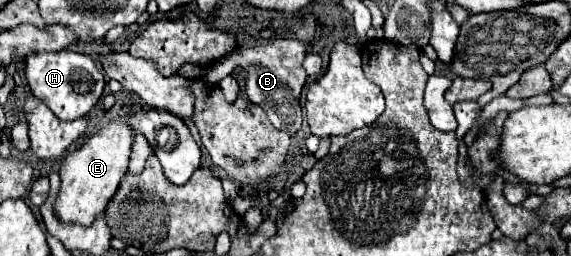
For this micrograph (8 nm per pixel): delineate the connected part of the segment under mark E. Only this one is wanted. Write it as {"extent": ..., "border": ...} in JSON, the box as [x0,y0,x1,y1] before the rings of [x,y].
{"extent":[53,110,133,228],"border":[[[123,110],[121,118],[111,120],[103,130],[99,130],[95,136],[83,142],[79,150],[71,152],[59,168],[61,174],[61,188],[57,194],[57,200],[53,204],[55,216],[63,222],[81,224],[83,228],[91,226],[91,222],[105,210],[107,202],[119,188],[119,182],[129,166],[129,152],[131,152],[131,138],[133,128],[123,122],[123,116],[129,112]]]}

